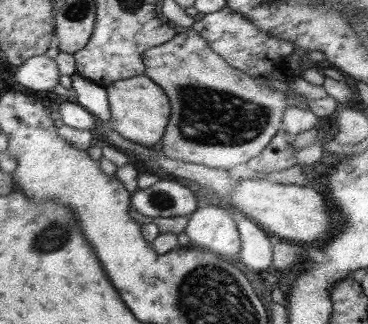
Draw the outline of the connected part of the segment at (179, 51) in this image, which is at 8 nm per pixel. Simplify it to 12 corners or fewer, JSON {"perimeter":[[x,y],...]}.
{"perimeter":[[195,30],[142,53],[172,114],[163,156],[247,164],[282,129],[290,90],[231,67]]}

